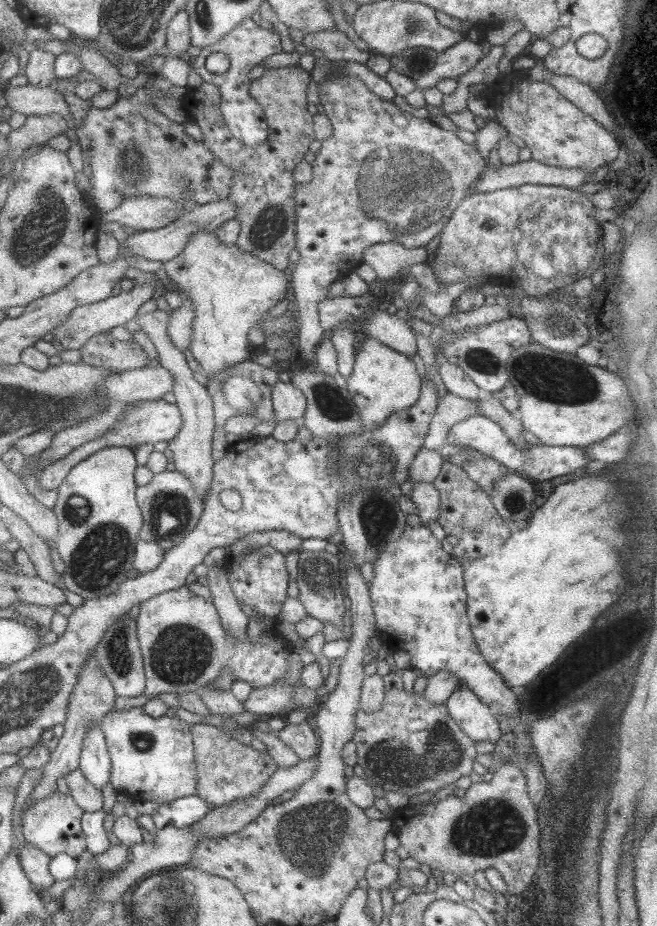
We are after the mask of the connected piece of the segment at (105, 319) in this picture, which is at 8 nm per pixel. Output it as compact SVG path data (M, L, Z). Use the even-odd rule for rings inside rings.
M149 281L145 284L134 284L130 291L122 291L118 295L110 296L105 300L100 300L93 304L78 306L71 313L69 320L65 324L57 327L52 334L55 339L61 342L65 349L80 351L92 336L108 333L115 326L123 327L132 320L135 320L138 317L137 310L145 302L149 302L153 298L156 288L155 281Z

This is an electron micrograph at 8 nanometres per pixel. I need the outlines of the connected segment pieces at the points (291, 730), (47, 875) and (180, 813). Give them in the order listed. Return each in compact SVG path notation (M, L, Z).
M306 721L299 724L289 724L278 730L275 734L277 738L280 738L282 743L295 752L300 758L309 758L311 755L315 755L318 751L319 740L313 734L314 727L310 721Z
M27 842L26 845L18 846L18 855L21 859L23 871L32 881L35 888L44 891L55 884L55 877L51 874L52 856L43 852L40 848Z
M196 794L178 798L173 802L158 804L157 812L151 816L157 831L166 826L173 825L184 829L195 824L201 816L205 816L211 808Z

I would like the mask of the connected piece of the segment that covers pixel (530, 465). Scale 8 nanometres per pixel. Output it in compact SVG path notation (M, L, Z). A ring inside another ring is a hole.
M474 415L453 424L447 432L445 441L449 445L469 446L469 449L503 464L509 472L524 475L529 480L551 480L555 476L565 476L577 468L583 468L587 462L592 462L583 449L576 447L530 445L527 451L519 451L513 443L509 443L499 425L482 415Z

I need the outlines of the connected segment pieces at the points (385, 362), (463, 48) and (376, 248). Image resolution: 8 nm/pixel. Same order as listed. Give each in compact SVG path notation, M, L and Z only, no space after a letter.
M361 332L356 347L352 371L346 378L346 390L357 408L363 428L375 430L387 416L415 404L420 394L420 378L411 357L385 346L372 336Z
M467 39L458 41L440 54L437 64L421 76L421 82L415 80L417 89L431 88L438 80L444 78L457 79L458 76L473 68L483 57L480 44Z
M397 242L375 243L364 248L362 262L370 266L378 281L401 276L411 264L426 262L429 247L404 247Z

